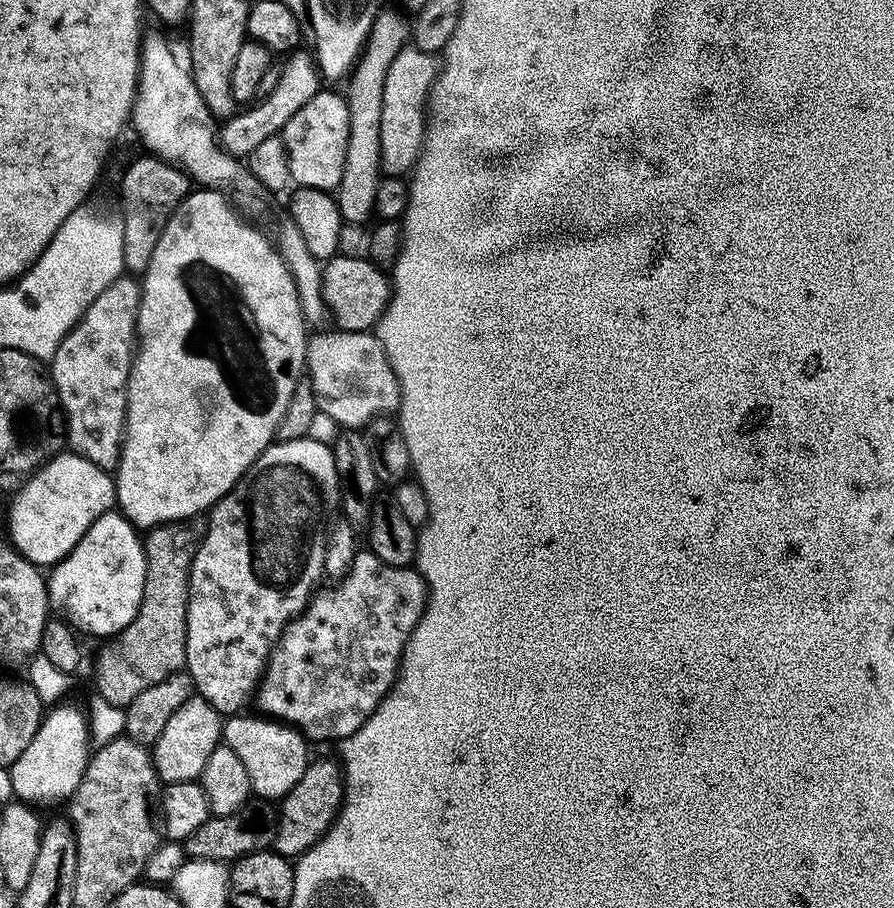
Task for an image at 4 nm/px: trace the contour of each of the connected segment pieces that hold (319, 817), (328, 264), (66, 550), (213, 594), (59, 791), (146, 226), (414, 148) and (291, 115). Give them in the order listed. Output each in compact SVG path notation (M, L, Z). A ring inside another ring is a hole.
M313 759L302 778L298 778L298 782L279 801L276 837L272 843L278 854L298 858L315 846L336 821L344 805L344 770L335 759L332 760Z
M337 254L323 261L322 294L324 307L336 319L335 327L342 332L372 332L388 308L394 287L389 273L370 259Z
M71 450L47 460L24 482L8 508L6 536L20 555L37 566L51 566L68 556L82 534L101 514L113 511L116 503L115 479Z
M309 438L302 440L276 440L269 444L256 461L246 470L237 484L214 505L206 516L204 536L200 539L198 550L192 559L190 566L190 578L188 579L188 605L186 606L186 658L184 668L188 677L192 679L195 695L201 696L221 717L227 718L245 711L247 704L253 703L256 690L260 687L260 678L264 674L264 667L268 664L268 656L272 653L272 647L278 642L278 638L284 632L284 627L304 611L318 585L325 579L324 555L328 549L326 543L326 524L320 521L320 512L328 516L332 511L337 511L342 500L340 487L340 475L334 466L334 454L329 445L316 442Z
M63 704L43 717L33 741L10 767L12 795L21 804L41 806L55 800L67 801L74 794L78 782L82 782L90 755L90 720L83 707Z
M143 155L129 166L120 190L120 200L124 203L122 258L125 269L132 274L143 274L150 266L150 258L154 258L154 246L158 246L158 238L162 238L166 222L170 222L176 208L190 191L190 178L183 170L160 156Z
M409 46L403 48L390 62L390 71L386 74L386 86L382 90L382 158L380 167L383 175L400 176L411 173L424 150L426 131L426 113L428 97L436 81L438 60L431 52Z
M297 50L283 61L282 78L274 85L270 94L259 97L249 103L243 110L227 117L219 125L218 139L225 151L237 158L248 157L257 146L266 142L266 138L281 135L284 127L299 114L303 108L307 109L312 99L322 90L322 72L304 50ZM245 111L245 112L244 112Z

